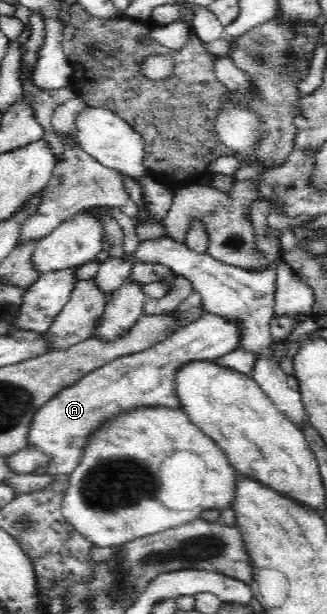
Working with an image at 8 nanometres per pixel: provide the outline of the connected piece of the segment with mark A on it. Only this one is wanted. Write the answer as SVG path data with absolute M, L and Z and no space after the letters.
M205 312L199 320L187 324L152 348L117 357L81 377L75 384L61 390L43 408L35 412L29 445L37 445L53 455L48 474L70 475L83 460L85 446L91 436L109 420L137 408L172 408L182 410L177 391L177 374L191 362L215 360L239 347L238 326L230 320Z

